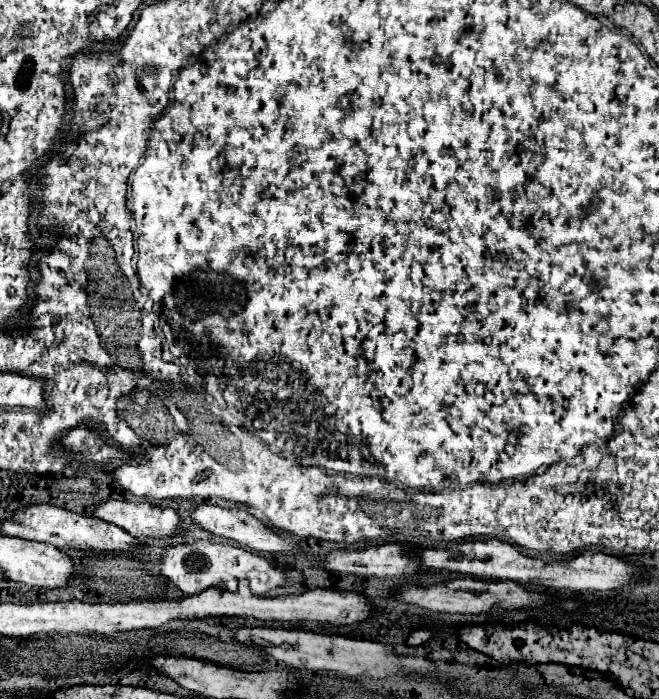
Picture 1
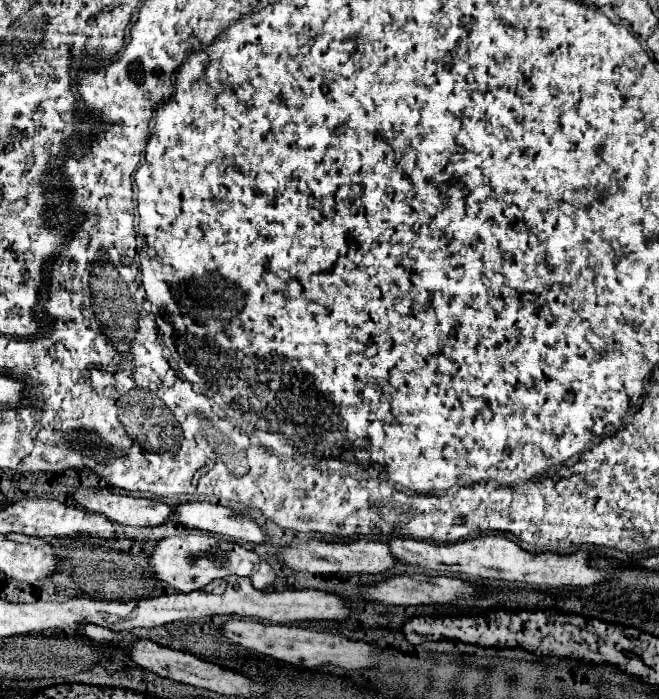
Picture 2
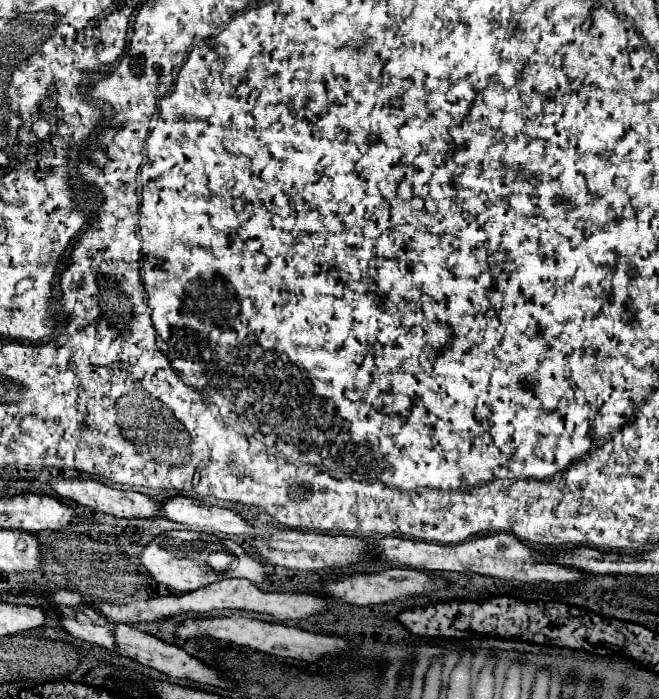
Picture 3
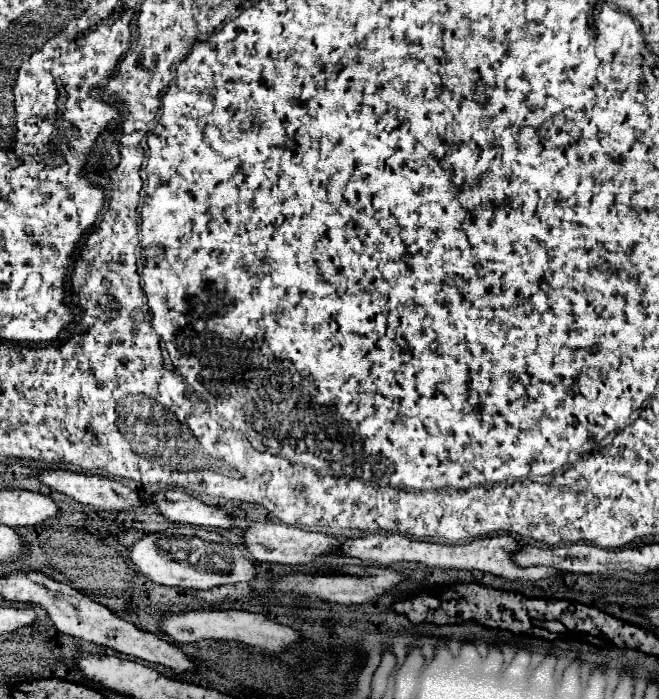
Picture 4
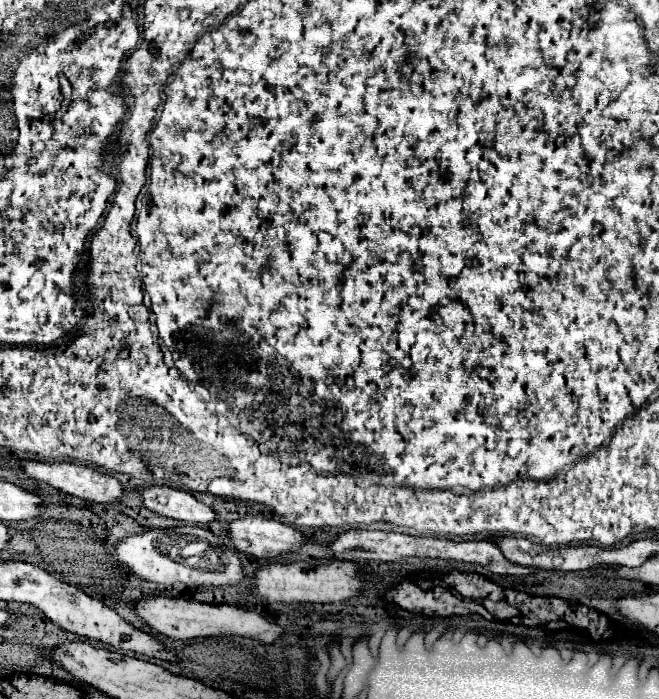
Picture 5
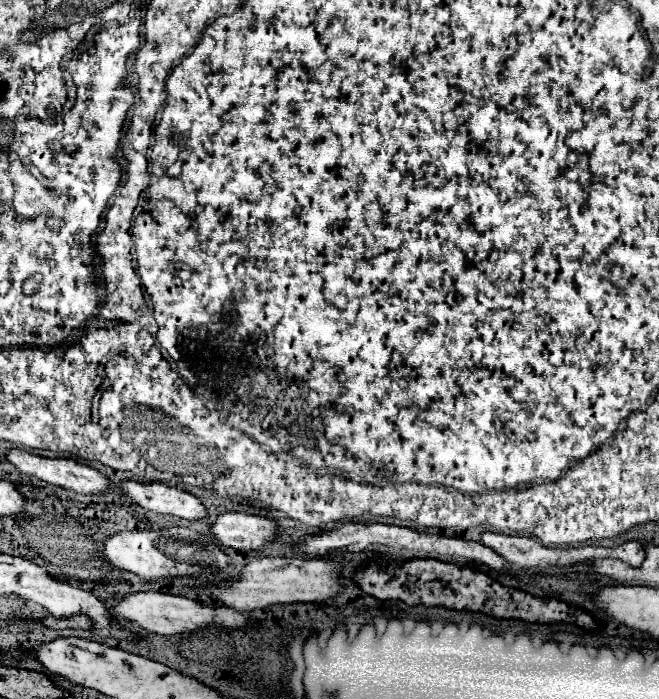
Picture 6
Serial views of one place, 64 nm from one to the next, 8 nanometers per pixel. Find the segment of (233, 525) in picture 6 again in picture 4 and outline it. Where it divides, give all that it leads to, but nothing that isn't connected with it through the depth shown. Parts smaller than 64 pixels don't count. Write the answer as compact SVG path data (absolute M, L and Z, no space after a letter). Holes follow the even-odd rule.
M254 522L252 526L244 530L244 546L252 554L252 558L258 562L278 562L278 564L302 566L302 564L308 564L314 556L336 552L340 542L334 536L306 532L302 528L286 526L282 522Z

